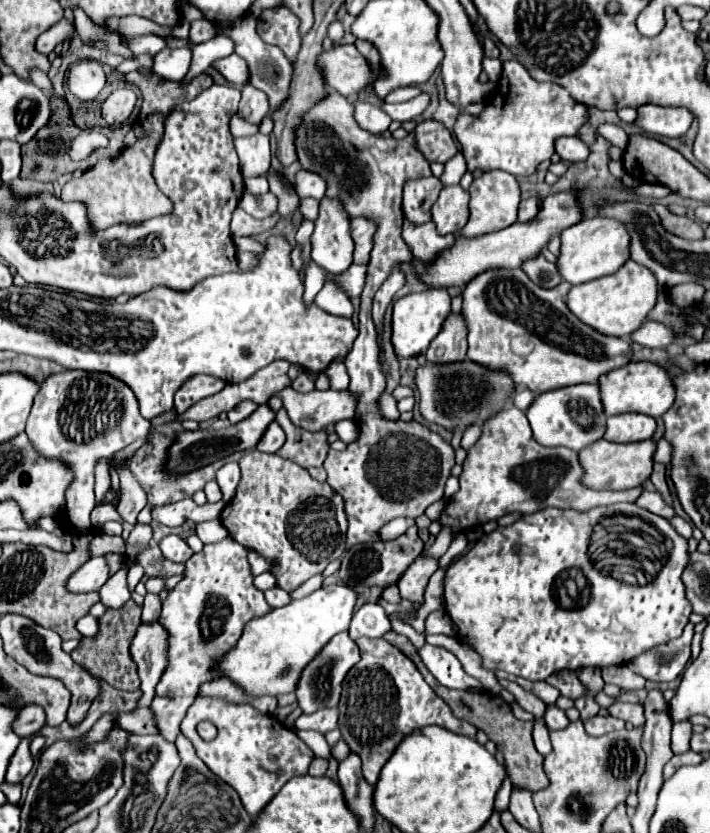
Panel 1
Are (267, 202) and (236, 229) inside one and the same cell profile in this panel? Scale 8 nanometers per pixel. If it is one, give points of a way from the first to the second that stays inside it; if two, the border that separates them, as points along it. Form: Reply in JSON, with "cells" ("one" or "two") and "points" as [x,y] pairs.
{"cells":"two","points":[[238,206],[242,208],[244,211],[246,211],[246,213],[256,218],[257,220],[262,220],[271,217],[275,212],[277,212]]}

